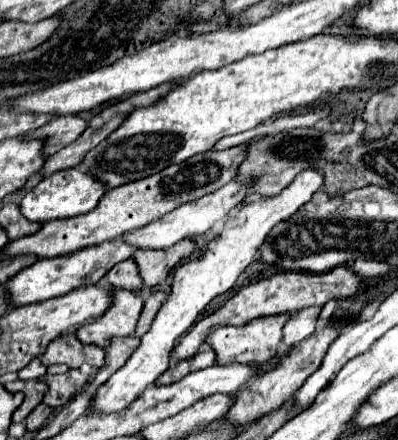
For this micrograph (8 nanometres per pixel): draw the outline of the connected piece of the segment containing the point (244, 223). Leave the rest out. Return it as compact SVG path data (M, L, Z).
M307 168L293 180L293 184L285 186L281 194L277 194L273 198L253 196L253 198L245 200L241 204L241 208L233 210L227 216L219 240L211 240L207 244L205 252L201 252L201 256L197 256L193 260L183 260L181 264L177 264L175 272L173 272L171 294L159 308L151 328L141 336L141 344L131 354L131 358L125 362L125 366L119 368L97 390L91 410L119 412L119 410L127 408L149 384L153 384L169 368L171 352L177 344L177 338L181 338L187 332L187 328L195 322L199 312L215 296L227 292L235 284L237 276L255 260L257 248L259 248L259 244L263 244L263 240L267 238L271 228L281 220L289 220L305 202L309 202L311 196L323 186L323 180L325 180L325 176L319 170Z

